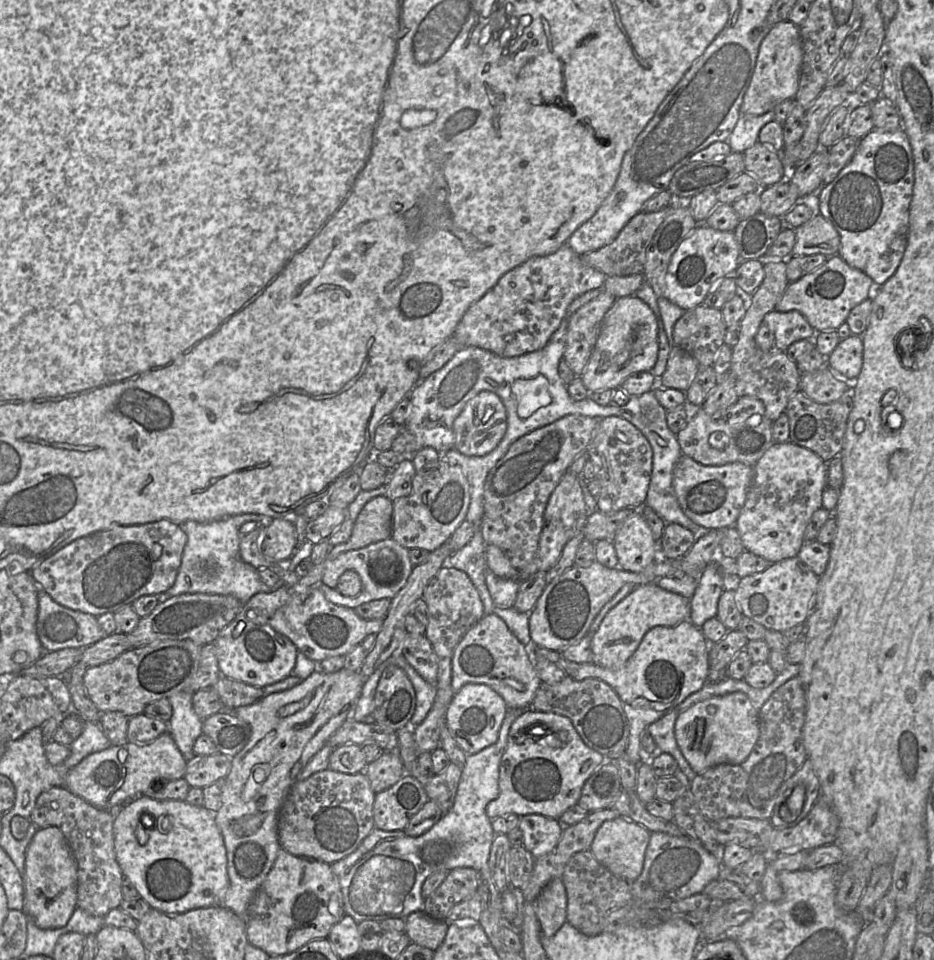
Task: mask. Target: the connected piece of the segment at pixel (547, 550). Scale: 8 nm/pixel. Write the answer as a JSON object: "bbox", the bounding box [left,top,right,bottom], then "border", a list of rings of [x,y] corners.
{"bbox":[519,471,589,579],"border":[[[567,471],[553,490],[548,500],[534,558],[519,571],[520,579],[526,579],[539,571],[548,571],[559,559],[566,543],[576,534],[583,532],[589,512],[582,494],[580,475]]]}

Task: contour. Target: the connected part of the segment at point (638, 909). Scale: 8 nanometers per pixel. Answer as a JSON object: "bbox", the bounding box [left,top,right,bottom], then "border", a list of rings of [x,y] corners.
{"bbox":[561,849,713,936],"border":[[[591,849],[574,854],[567,863],[561,879],[567,894],[566,921],[587,936],[598,935],[617,924],[653,927],[671,920],[683,919],[692,925],[700,925],[713,903],[711,898],[701,893],[677,901],[635,900],[631,892],[631,882],[615,876],[601,865]]]}

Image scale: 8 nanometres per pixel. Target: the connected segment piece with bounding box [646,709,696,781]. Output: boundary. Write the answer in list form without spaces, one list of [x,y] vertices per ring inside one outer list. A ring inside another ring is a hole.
[[[672,709],[661,718],[649,724],[646,731],[653,737],[658,751],[672,755],[678,764],[678,768],[687,776],[689,781],[692,781],[696,773],[691,769],[681,753],[675,739],[674,726],[678,715],[677,709]]]

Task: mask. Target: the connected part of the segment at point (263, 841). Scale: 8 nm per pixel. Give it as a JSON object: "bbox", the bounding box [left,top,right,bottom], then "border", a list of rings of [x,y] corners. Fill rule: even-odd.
{"bbox":[215,667,365,918],"border":[[[343,667],[337,672],[324,673],[317,668],[296,686],[263,696],[251,705],[234,710],[238,718],[250,724],[252,732],[245,747],[232,757],[231,768],[225,777],[221,806],[215,812],[215,821],[226,848],[229,878],[229,887],[222,898],[221,906],[245,918],[249,904],[281,849],[278,839],[278,816],[290,788],[298,780],[299,773],[312,756],[327,744],[329,737],[346,719],[352,718],[365,681],[359,671]],[[299,701],[305,705],[303,709],[292,715],[282,716],[282,709],[287,704]]]}

